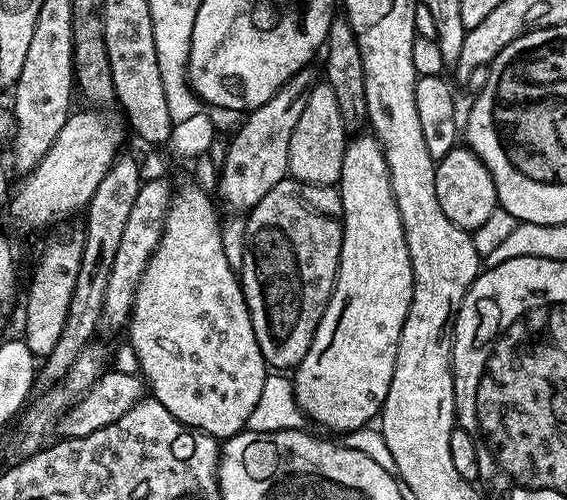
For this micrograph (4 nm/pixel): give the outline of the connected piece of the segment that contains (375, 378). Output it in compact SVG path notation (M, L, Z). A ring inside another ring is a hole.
M360 133L347 140L344 148L344 160L342 161L342 173L340 174L338 190L340 200L344 206L344 236L342 237L342 253L340 254L340 272L337 273L336 283L332 286L332 296L328 298L326 309L318 321L318 329L310 341L310 349L306 349L306 357L302 357L302 361L294 368L292 388L296 394L298 405L311 422L313 419L314 422L321 423L322 426L329 427L332 431L347 433L359 427L369 426L379 416L380 410L384 408L386 393L390 389L390 381L394 377L394 365L396 364L396 354L398 353L398 345L402 337L402 325L406 321L408 310L410 309L410 301L412 300L412 266L410 265L410 253L406 249L406 237L402 229L398 205L394 201L394 193L388 180L386 157L375 135Z

